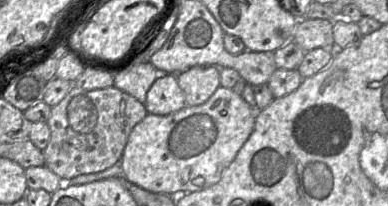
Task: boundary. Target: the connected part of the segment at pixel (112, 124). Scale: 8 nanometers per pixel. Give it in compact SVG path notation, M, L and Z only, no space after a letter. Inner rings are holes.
M73 84L67 95L55 106L47 120L50 140L43 150L45 166L69 181L82 174L101 172L117 163L123 154L132 128L148 114L143 103L115 86L85 90Z

